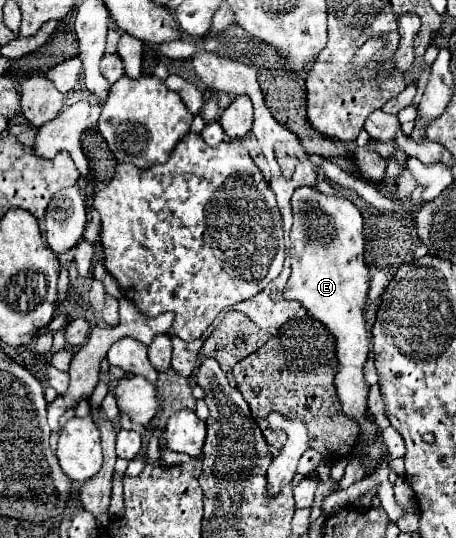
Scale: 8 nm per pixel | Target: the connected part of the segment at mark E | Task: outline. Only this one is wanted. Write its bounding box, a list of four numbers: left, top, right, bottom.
[284,186,374,438]

